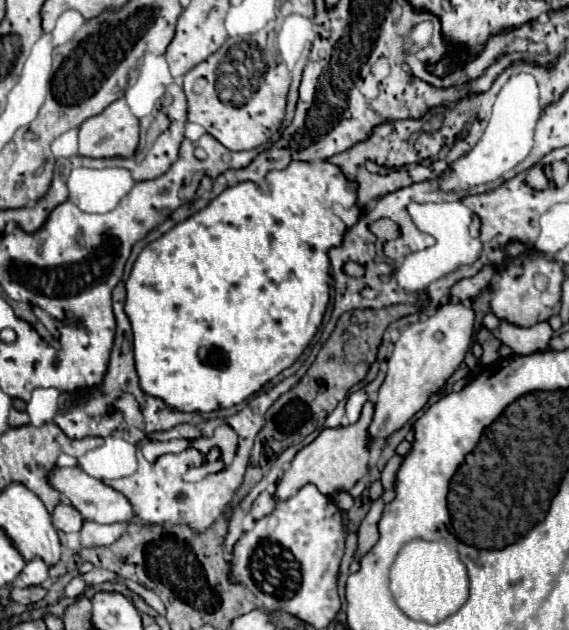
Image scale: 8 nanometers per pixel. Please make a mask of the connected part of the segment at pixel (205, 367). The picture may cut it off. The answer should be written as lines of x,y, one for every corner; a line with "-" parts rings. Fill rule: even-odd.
294,161
282,171
270,171
266,175
268,191
262,191
256,183
244,181
234,187
228,187
222,191
216,199
210,201
210,205
196,215
188,217
186,221
172,227
168,233
164,233
160,239
148,243
142,253
138,255
134,269
126,281
126,315
130,317
132,331
134,331
134,355
136,355
136,371
140,377
140,387
148,395
154,395
162,399
164,403
170,403
170,407
178,407
182,411
216,411
226,409
236,403
242,403
252,393
260,391
268,381
272,381
280,371
290,367
304,347
310,343
314,333
318,331
322,317
326,313
326,305
330,301
330,259
328,251
332,247
338,247
342,243
342,237
346,233
344,221
336,215
334,207
352,207
356,203
356,191
358,183
352,181
342,173
342,169
330,161
318,161
318,163
306,163
306,161

